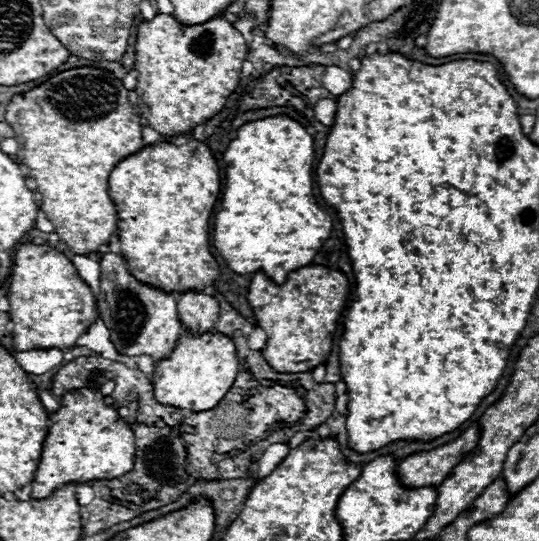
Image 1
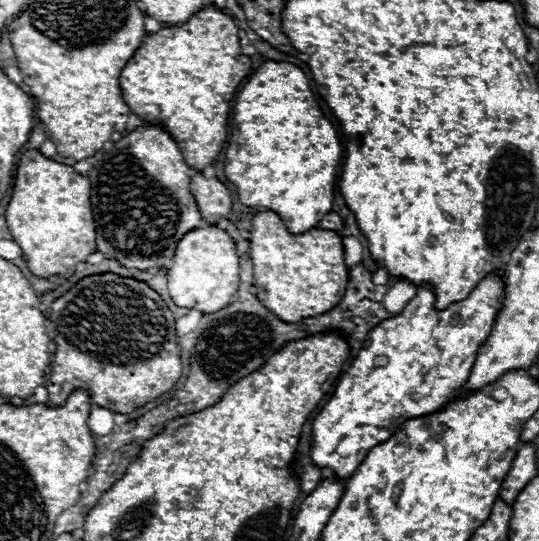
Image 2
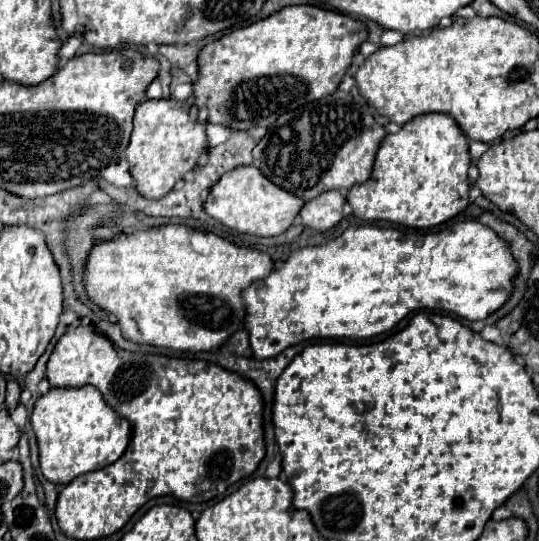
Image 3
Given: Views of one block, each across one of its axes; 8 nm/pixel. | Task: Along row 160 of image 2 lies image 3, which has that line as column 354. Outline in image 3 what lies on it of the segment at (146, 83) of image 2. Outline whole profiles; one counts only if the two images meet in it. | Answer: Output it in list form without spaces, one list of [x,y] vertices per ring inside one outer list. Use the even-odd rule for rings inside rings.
[[[422,114],[414,120],[406,122],[400,132],[388,134],[384,142],[380,144],[380,150],[376,154],[374,172],[372,178],[364,184],[358,184],[348,192],[348,204],[354,210],[354,216],[360,220],[386,220],[402,226],[412,228],[432,228],[438,226],[468,206],[468,166],[472,158],[468,152],[468,138],[460,130],[460,126],[450,118],[448,114]]]

